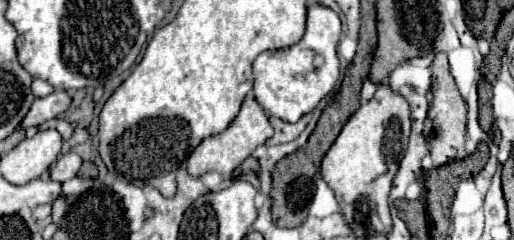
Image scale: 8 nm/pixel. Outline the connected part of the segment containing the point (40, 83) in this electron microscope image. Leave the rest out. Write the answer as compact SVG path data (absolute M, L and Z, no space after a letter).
M33 79L31 89L33 89L33 95L35 95L35 97L45 97L45 95L49 95L49 93L55 91L55 89L53 89L47 81L43 81L43 79Z

